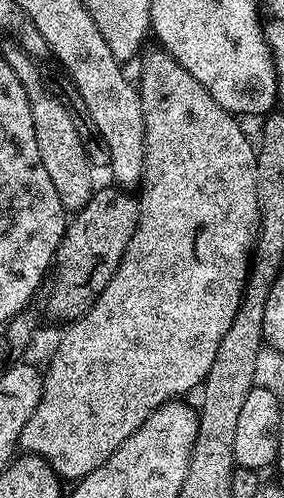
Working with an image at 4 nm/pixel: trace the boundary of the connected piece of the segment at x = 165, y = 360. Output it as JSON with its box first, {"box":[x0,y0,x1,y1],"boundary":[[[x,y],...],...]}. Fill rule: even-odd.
{"box":[18,47,259,479],"boundary":[[[155,47],[152,53],[144,52],[141,57],[143,61],[143,78],[137,81],[137,88],[139,91],[139,98],[141,99],[141,115],[145,119],[145,163],[143,164],[143,179],[141,182],[141,190],[143,194],[138,194],[137,200],[139,202],[139,222],[137,227],[133,231],[133,239],[129,239],[129,247],[125,251],[125,255],[121,259],[121,263],[117,267],[117,271],[113,275],[113,279],[109,279],[109,283],[105,287],[105,291],[101,291],[101,295],[95,298],[91,309],[83,314],[82,317],[70,322],[66,326],[67,329],[63,333],[63,338],[59,341],[59,346],[55,349],[55,354],[51,357],[51,362],[48,363],[47,369],[43,373],[43,390],[41,391],[41,399],[37,403],[37,407],[33,411],[33,415],[29,415],[29,419],[25,423],[25,427],[21,431],[19,436],[18,448],[23,453],[36,453],[38,457],[44,457],[49,464],[51,464],[51,470],[54,473],[59,474],[60,478],[78,479],[89,475],[93,471],[97,471],[97,467],[101,467],[101,463],[105,463],[105,459],[109,459],[109,455],[113,455],[113,451],[117,451],[117,447],[121,447],[121,443],[125,443],[125,439],[129,439],[129,435],[133,435],[133,431],[137,431],[137,427],[141,427],[141,423],[145,423],[145,419],[149,419],[149,415],[153,411],[157,411],[157,407],[161,407],[167,401],[173,401],[182,398],[183,393],[187,393],[190,389],[198,390],[202,386],[203,380],[209,375],[209,367],[213,367],[213,359],[217,359],[217,347],[221,347],[221,339],[225,339],[225,331],[229,331],[229,323],[233,323],[233,315],[237,315],[239,310],[239,304],[243,298],[243,288],[247,285],[247,270],[251,263],[251,251],[255,247],[255,240],[259,238],[259,204],[257,203],[257,159],[255,154],[257,152],[256,146],[247,138],[247,133],[238,125],[236,114],[222,109],[218,105],[216,99],[209,91],[198,82],[177,61],[177,59],[170,56],[167,50],[162,47]]]}

